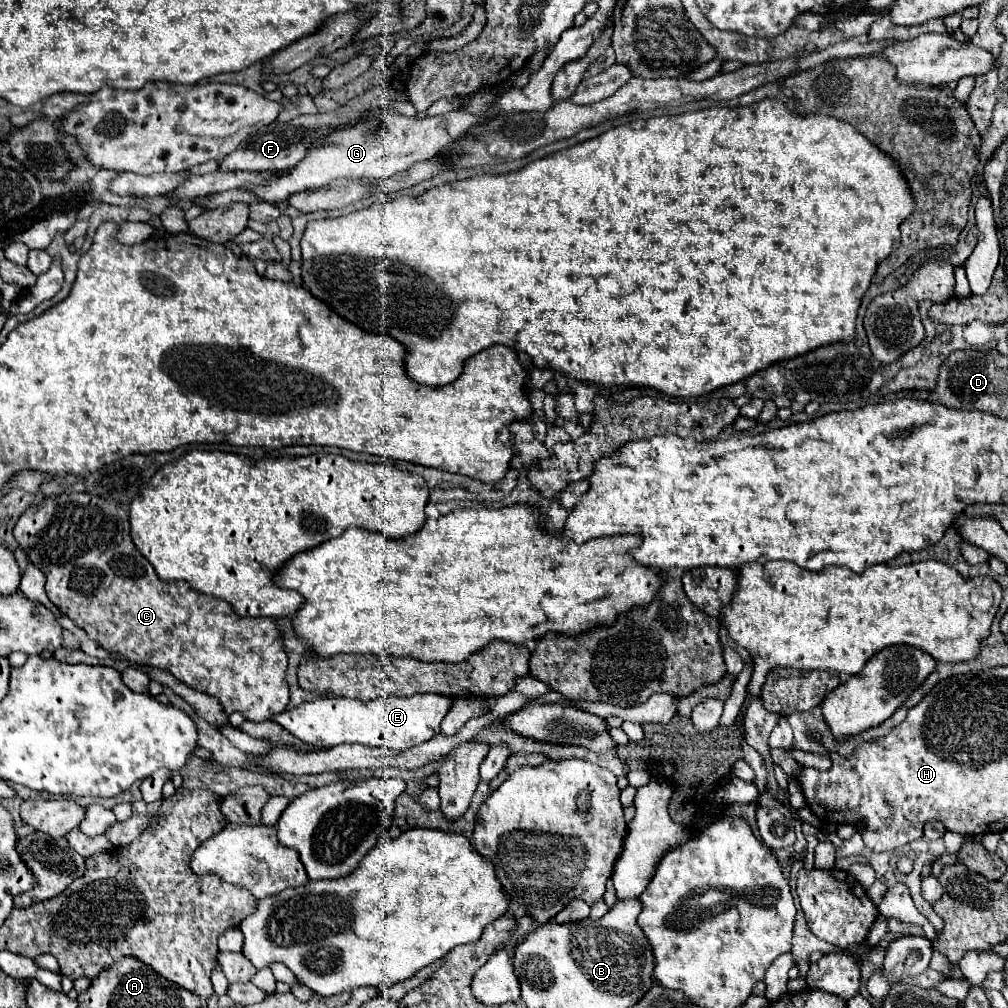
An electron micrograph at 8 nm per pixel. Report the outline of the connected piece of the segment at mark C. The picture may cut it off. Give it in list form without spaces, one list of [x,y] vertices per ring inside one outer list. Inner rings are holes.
[[[90,493],[46,497],[20,515],[14,537],[28,559],[44,571],[48,599],[108,653],[118,653],[128,661],[152,667],[166,667],[188,687],[214,695],[228,715],[240,711],[248,721],[266,721],[270,715],[286,709],[290,701],[286,683],[288,657],[276,621],[234,615],[228,601],[204,595],[186,581],[162,581],[152,563],[136,549],[130,537],[128,511],[118,501]]]

